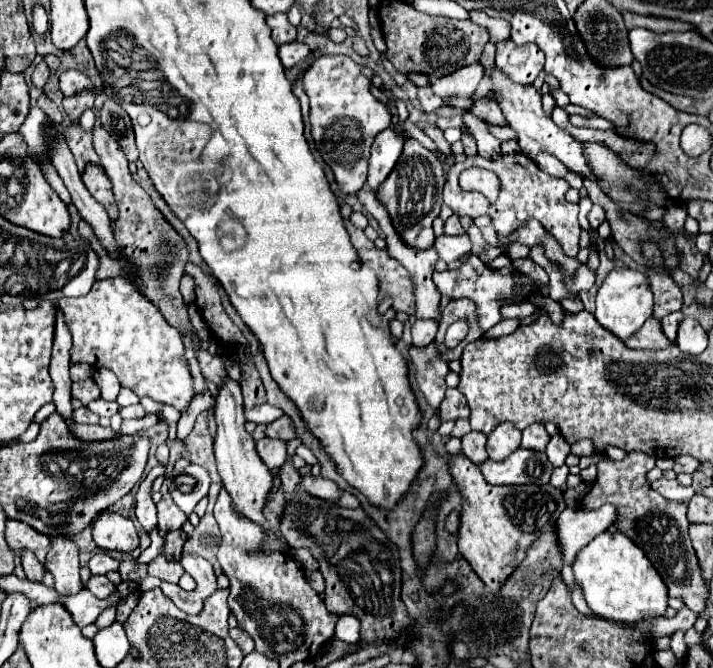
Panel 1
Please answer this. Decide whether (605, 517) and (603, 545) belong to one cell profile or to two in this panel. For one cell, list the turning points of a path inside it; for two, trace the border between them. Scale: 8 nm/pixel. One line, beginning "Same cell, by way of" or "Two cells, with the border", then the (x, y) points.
Two cells, with the border (576, 582), (572, 568), (573, 559), (585, 545), (588, 545), (594, 538), (607, 531)

